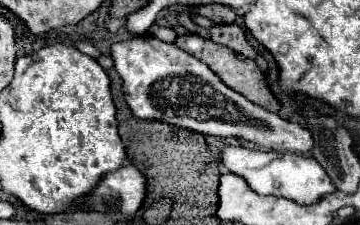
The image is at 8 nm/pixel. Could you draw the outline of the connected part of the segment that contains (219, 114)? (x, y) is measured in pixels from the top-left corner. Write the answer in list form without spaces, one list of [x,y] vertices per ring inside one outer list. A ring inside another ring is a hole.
[[[139,35],[111,45],[111,59],[117,73],[123,79],[125,101],[131,107],[133,115],[139,119],[159,119],[177,127],[185,127],[185,129],[205,133],[205,135],[215,135],[215,137],[239,137],[265,151],[309,153],[313,147],[313,137],[307,129],[303,129],[299,123],[285,121],[279,115],[269,113],[259,105],[251,103],[241,93],[235,93],[205,63],[201,63],[199,59],[193,59],[193,55],[185,53],[175,43],[159,41],[153,35]]]

